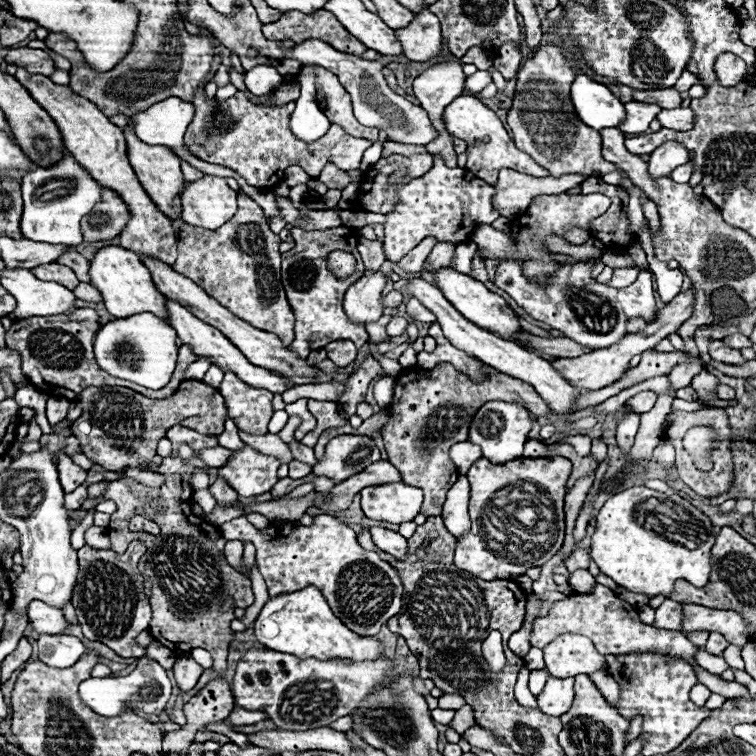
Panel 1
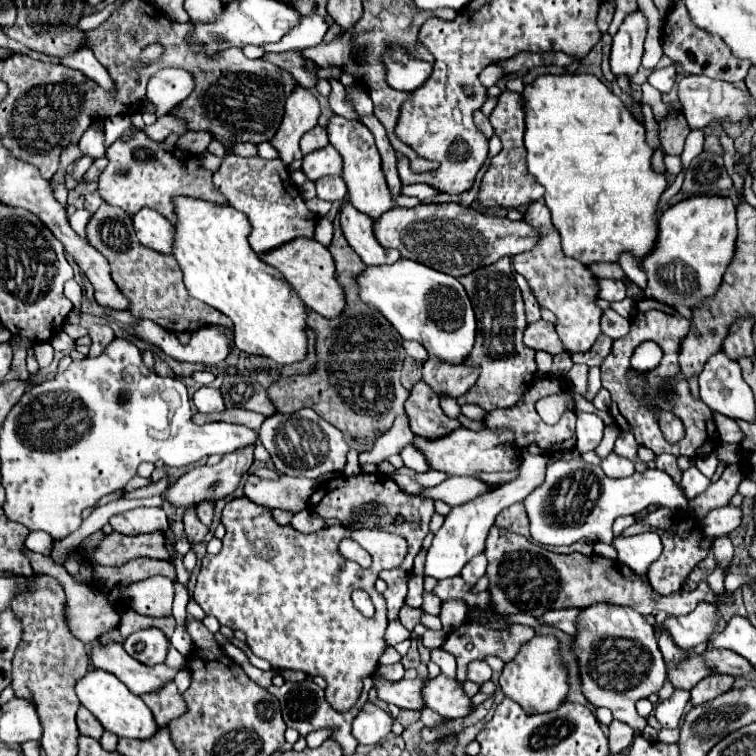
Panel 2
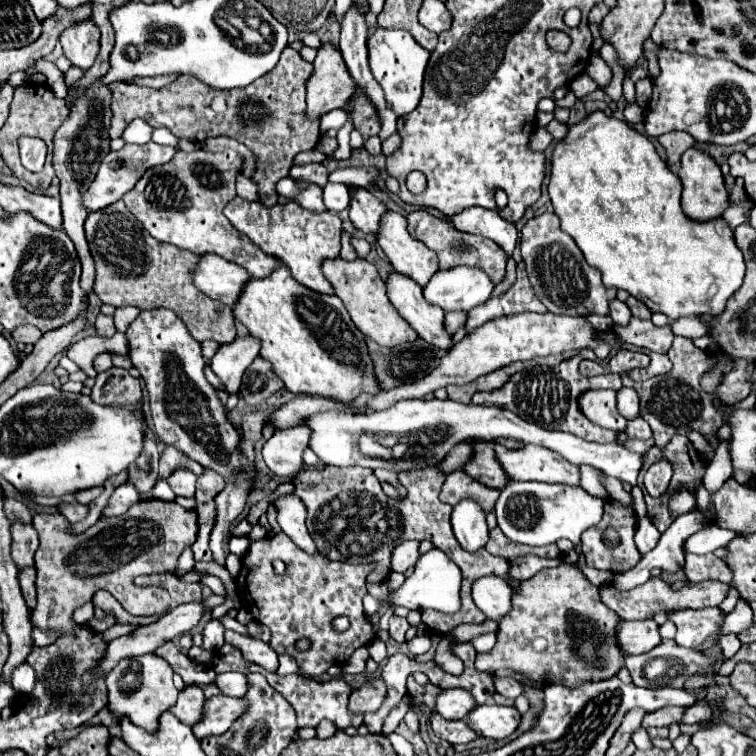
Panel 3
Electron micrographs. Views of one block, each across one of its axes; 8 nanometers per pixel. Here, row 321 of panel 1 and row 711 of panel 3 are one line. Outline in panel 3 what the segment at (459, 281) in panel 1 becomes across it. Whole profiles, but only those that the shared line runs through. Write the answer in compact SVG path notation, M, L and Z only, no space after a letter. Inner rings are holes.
M480 704L472 708L466 716L466 724L480 736L498 740L510 736L520 724L520 712L516 708L498 706L498 704Z

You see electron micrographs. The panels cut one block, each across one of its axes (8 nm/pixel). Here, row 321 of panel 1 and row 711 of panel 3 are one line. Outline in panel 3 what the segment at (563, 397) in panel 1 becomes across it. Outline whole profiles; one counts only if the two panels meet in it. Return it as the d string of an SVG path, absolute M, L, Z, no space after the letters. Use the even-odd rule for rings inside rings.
M450 688L450 690L440 690L434 708L446 720L464 720L466 712L470 712L470 708L474 706L476 702L466 690Z

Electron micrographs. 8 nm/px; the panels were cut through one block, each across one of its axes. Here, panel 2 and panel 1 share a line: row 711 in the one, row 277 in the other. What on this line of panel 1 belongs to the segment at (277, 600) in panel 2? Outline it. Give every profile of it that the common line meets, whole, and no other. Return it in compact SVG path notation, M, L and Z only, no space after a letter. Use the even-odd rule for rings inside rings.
M334 250L330 252L330 258L328 258L328 270L338 278L348 278L356 270L356 260L350 252Z

